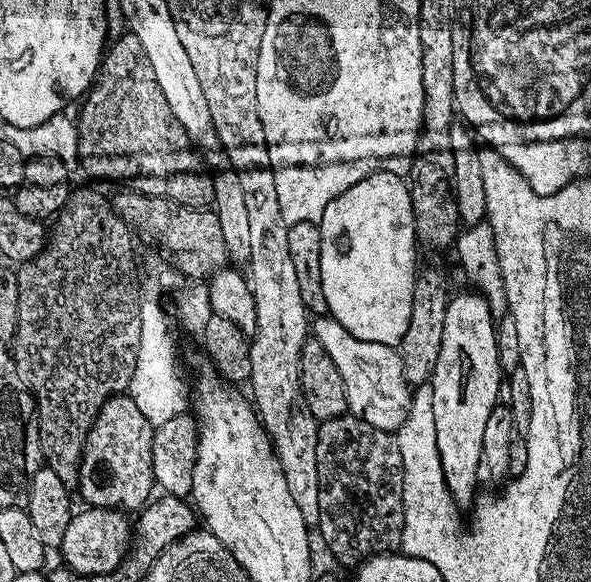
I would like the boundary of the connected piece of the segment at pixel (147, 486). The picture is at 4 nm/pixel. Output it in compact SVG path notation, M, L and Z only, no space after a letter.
M128 393L111 395L97 410L97 415L85 434L85 444L81 449L81 468L75 484L76 490L81 490L89 507L141 509L150 502L154 494L152 491L155 491L151 469L153 429L147 417L139 413L139 408Z

